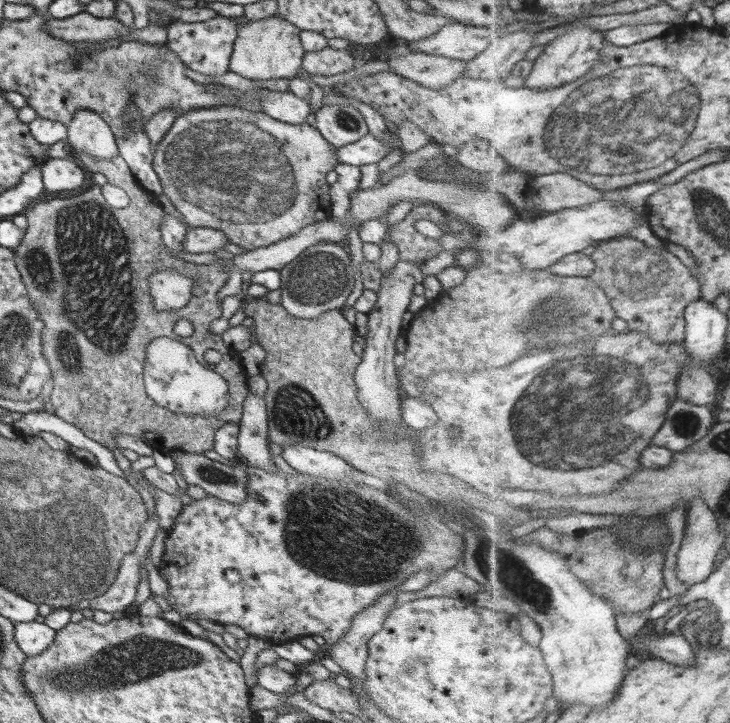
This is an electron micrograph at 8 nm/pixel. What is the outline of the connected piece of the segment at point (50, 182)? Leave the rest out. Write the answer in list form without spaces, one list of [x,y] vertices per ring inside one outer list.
[[[48,158],[41,171],[45,190],[49,193],[76,190],[86,180],[79,163],[65,158]]]

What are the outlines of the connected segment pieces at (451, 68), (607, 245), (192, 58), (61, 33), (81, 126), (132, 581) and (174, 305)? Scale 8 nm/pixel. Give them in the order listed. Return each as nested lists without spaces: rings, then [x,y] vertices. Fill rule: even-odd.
[[[407,51],[406,55],[398,55],[387,61],[392,73],[412,80],[421,86],[430,89],[443,90],[451,85],[456,79],[462,77],[466,61],[454,60],[436,54],[426,54],[424,52]]]
[[[634,236],[620,237],[598,244],[592,255],[597,267],[590,278],[610,292],[618,316],[626,320],[630,328],[650,333],[659,343],[684,342],[687,338],[686,308],[690,302],[702,298],[702,283],[692,276],[689,268],[677,256],[666,248],[656,255],[653,249]]]
[[[216,16],[199,23],[172,21],[167,28],[168,48],[188,69],[210,76],[223,76],[229,72],[230,58],[239,27],[232,18]]]
[[[86,10],[65,19],[51,18],[45,22],[45,30],[56,38],[68,42],[109,41],[118,39],[124,30],[132,26],[122,24],[115,17],[98,18]]]
[[[78,110],[67,126],[67,140],[73,157],[86,153],[97,159],[113,159],[119,154],[117,141],[108,124],[96,112]]]
[[[150,514],[144,531],[139,535],[136,549],[123,558],[116,580],[104,594],[90,600],[89,608],[92,611],[124,612],[135,602],[137,587],[141,581],[140,568],[144,565],[147,552],[150,552],[148,543],[155,538],[158,529],[158,515]]]
[[[175,269],[154,272],[148,280],[155,309],[160,313],[185,307],[191,299],[191,288],[196,284],[193,276],[185,276]]]

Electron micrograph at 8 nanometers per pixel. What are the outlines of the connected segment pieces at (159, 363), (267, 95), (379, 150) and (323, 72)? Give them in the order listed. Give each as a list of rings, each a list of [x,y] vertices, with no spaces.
[[[159,337],[153,339],[146,349],[143,381],[147,395],[156,404],[185,416],[216,414],[224,410],[229,399],[228,385],[213,368],[200,364],[190,347],[183,342]]]
[[[267,89],[260,92],[260,107],[268,116],[286,124],[305,123],[311,113],[309,97],[300,99],[291,92],[272,92]]]
[[[388,130],[385,134],[386,144],[380,142],[378,138],[374,138],[372,134],[367,133],[366,136],[360,138],[357,142],[337,148],[338,162],[353,164],[354,166],[377,164],[382,158],[388,156],[388,153],[393,148],[399,147],[397,136]]]
[[[326,47],[314,52],[305,52],[301,67],[312,76],[330,77],[346,73],[357,65],[357,61],[348,53],[348,49]]]

